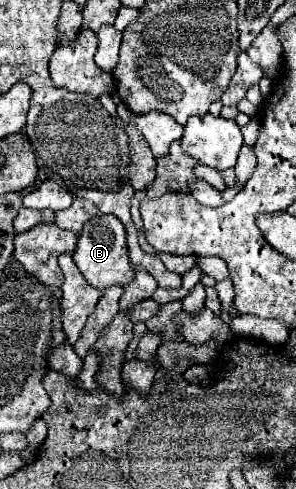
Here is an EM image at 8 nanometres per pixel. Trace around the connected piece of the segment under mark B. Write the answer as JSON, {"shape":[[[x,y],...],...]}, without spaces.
{"shape":[[[94,215],[82,227],[78,245],[74,249],[74,263],[86,277],[86,281],[96,289],[106,289],[110,285],[126,285],[134,279],[134,269],[128,259],[126,231],[118,217],[114,215]]]}

